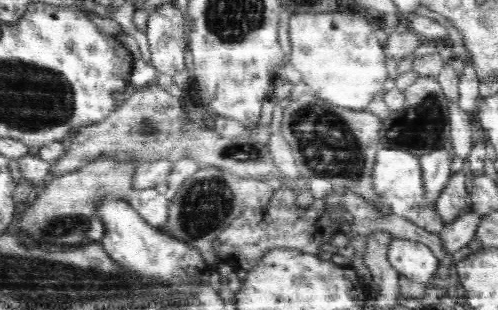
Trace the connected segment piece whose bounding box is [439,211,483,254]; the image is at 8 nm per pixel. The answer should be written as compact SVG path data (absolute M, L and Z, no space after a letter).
M466 211L452 224L445 226L439 235L446 251L453 254L456 250L468 246L468 243L475 238L476 226L480 224L482 217L476 211Z

